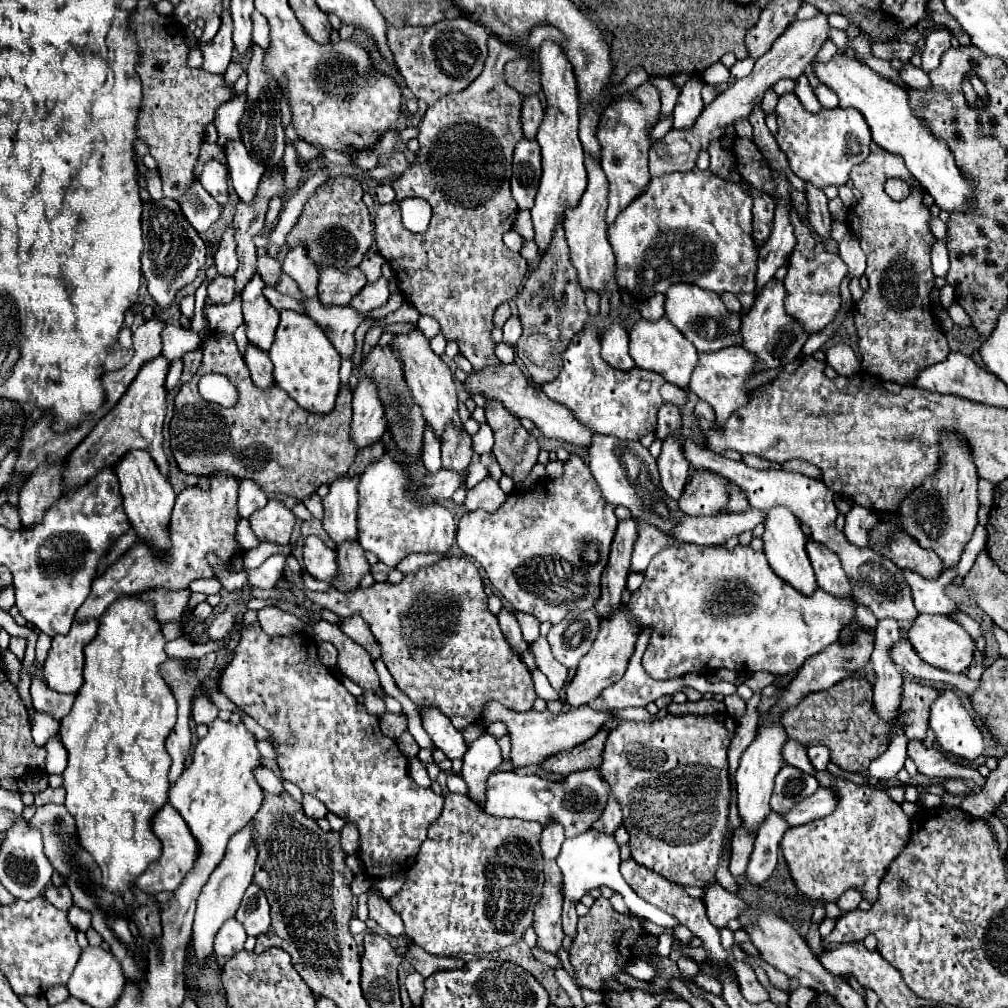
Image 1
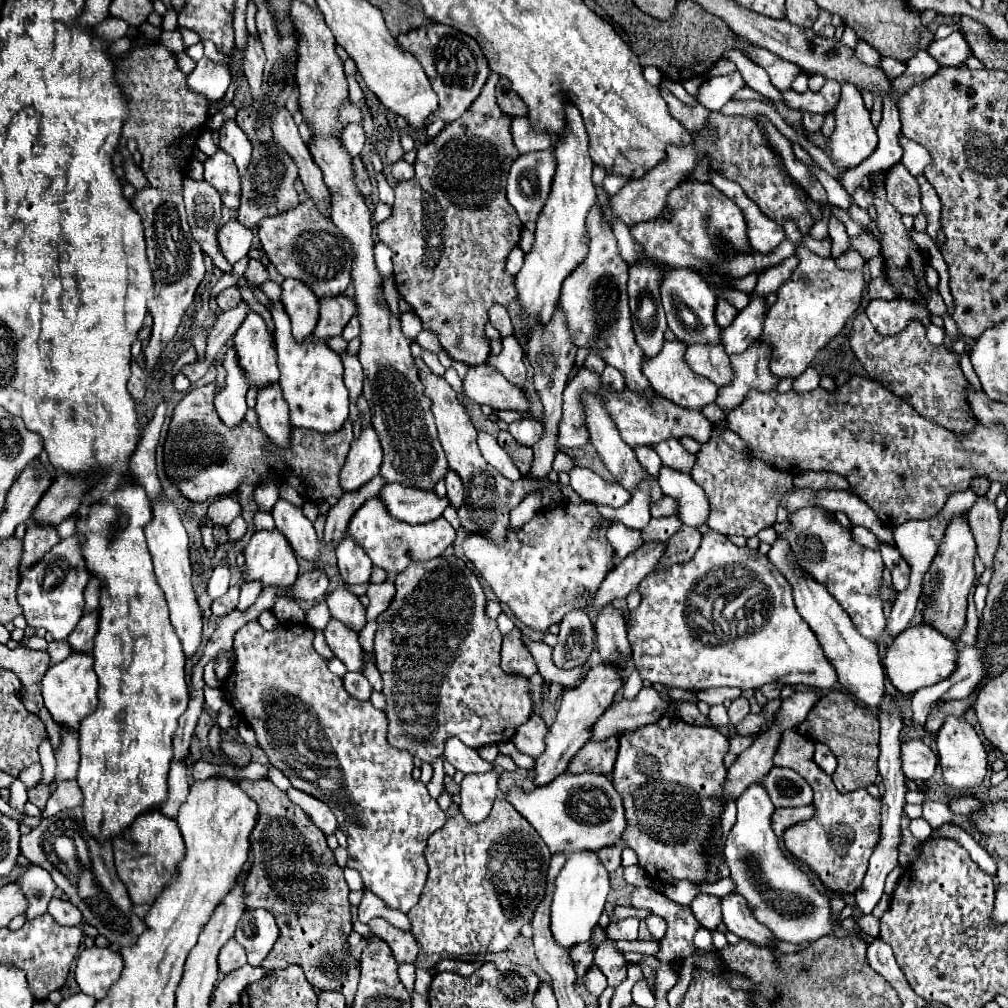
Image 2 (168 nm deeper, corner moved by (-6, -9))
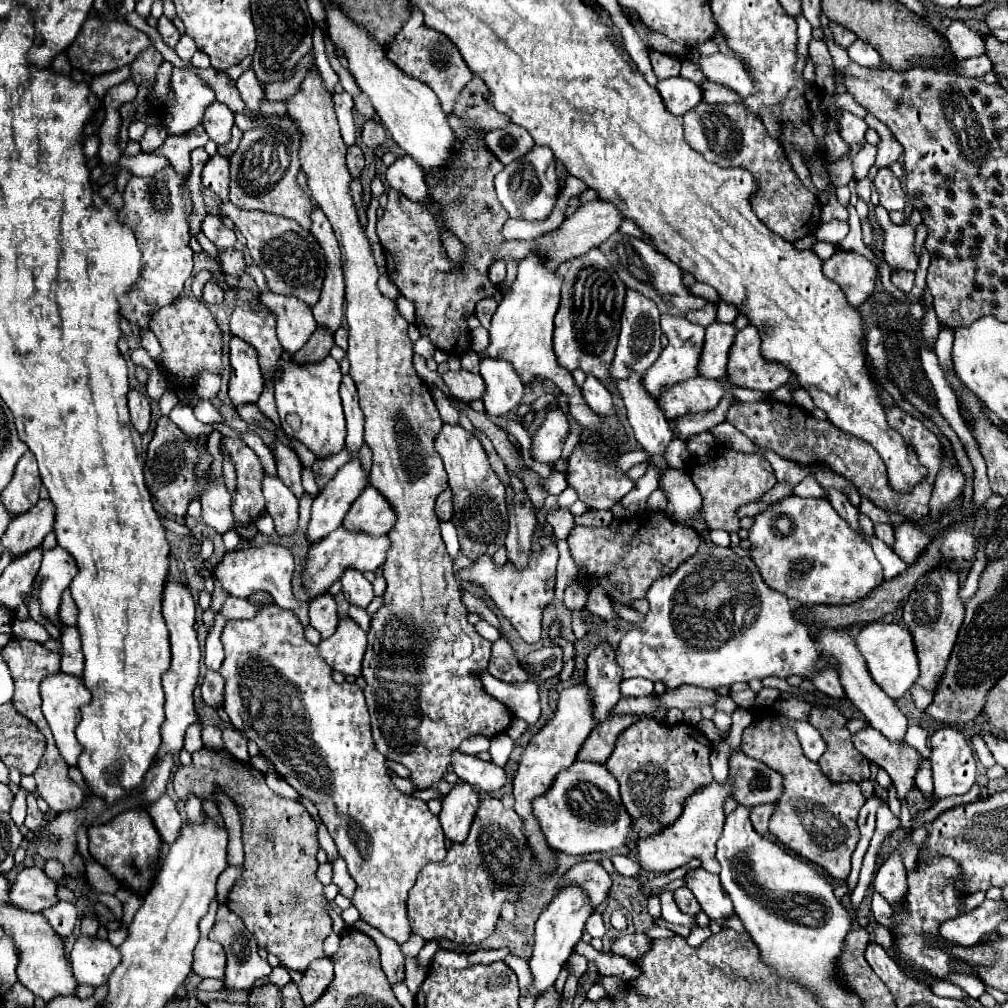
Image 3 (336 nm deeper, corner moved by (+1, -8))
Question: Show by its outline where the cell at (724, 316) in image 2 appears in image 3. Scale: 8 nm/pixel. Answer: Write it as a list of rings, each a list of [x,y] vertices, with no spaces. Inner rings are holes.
[[[706,303],[700,311],[688,313],[688,321],[696,323],[696,325],[702,325],[702,327],[708,327],[710,323],[716,321],[716,305],[714,303]]]

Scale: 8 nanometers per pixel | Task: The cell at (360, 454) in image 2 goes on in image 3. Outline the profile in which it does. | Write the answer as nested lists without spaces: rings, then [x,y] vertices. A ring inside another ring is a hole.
[[[358,457],[350,459],[338,469],[338,473],[326,483],[312,505],[312,519],[308,525],[308,539],[320,541],[332,533],[344,519],[352,501],[368,485],[368,473]]]

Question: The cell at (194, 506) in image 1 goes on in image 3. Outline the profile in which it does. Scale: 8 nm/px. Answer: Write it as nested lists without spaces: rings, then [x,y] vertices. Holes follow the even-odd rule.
[[[66,627],[62,631],[62,671],[76,673],[76,677],[82,677],[84,669],[84,657],[82,657],[82,645],[80,645],[80,633],[76,627]]]

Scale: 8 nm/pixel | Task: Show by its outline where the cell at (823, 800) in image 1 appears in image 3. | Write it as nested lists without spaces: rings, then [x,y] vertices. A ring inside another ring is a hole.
[[[758,805],[752,809],[752,827],[764,835],[768,831],[768,821],[774,813],[774,805]]]

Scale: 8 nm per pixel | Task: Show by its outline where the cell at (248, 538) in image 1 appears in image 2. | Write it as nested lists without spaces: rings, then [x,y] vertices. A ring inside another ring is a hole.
[[[225,554],[209,576],[207,592],[211,598],[221,598],[227,592],[227,588],[229,588],[229,568],[227,568],[227,554]]]

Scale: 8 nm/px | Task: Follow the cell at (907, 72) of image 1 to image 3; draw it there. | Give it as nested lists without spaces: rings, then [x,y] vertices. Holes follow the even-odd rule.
[[[854,41],[850,47],[848,47],[848,57],[852,59],[852,61],[856,61],[856,63],[860,63],[860,65],[864,65],[864,67],[882,67],[884,63],[882,63],[882,57],[878,55],[878,51],[872,47],[872,45],[868,45],[868,43],[864,43],[864,41]]]

